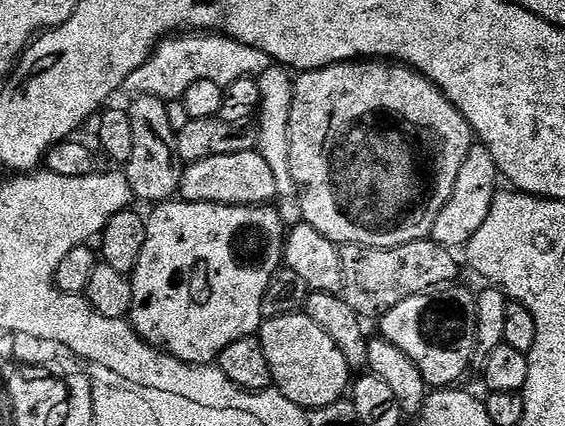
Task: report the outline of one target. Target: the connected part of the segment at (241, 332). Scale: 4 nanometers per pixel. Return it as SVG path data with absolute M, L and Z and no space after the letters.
M172 199L159 203L146 218L147 238L141 259L130 274L133 307L129 324L157 349L191 365L212 364L229 343L254 337L263 328L263 300L269 283L283 265L285 224L277 210L265 205L214 205Z

